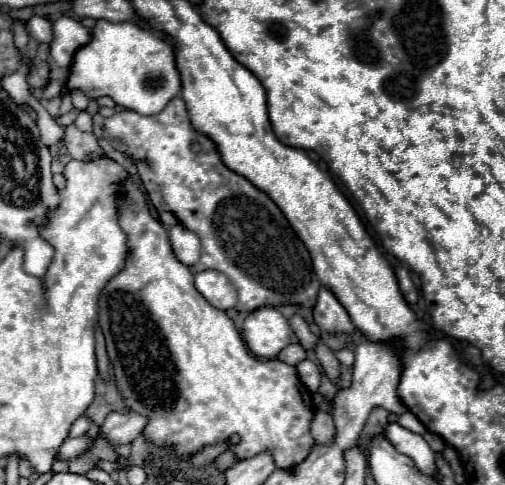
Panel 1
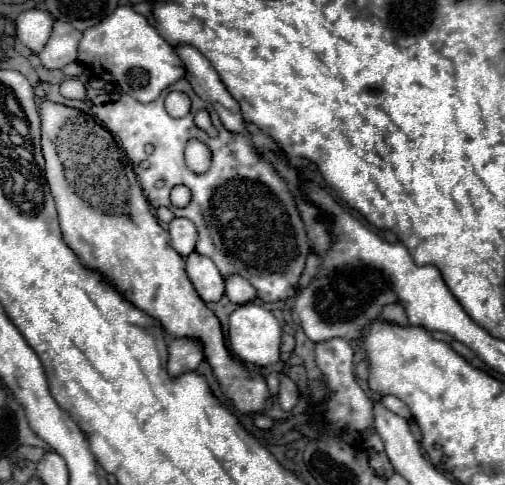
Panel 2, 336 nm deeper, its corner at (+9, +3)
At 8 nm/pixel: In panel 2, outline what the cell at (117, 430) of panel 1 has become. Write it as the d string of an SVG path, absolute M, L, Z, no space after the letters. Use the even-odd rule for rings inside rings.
M172 338L168 342L168 352L168 372L172 376L178 376L186 370L196 370L204 360L202 342L196 338Z

